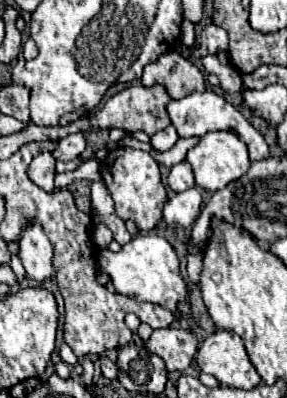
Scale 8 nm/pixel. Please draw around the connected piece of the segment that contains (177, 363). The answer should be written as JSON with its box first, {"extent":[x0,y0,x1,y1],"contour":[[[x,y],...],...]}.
{"extent":[145,328,197,372],"contour":[[[161,328],[153,330],[153,334],[145,342],[145,350],[163,358],[169,370],[185,372],[197,352],[197,338],[191,330]]]}

